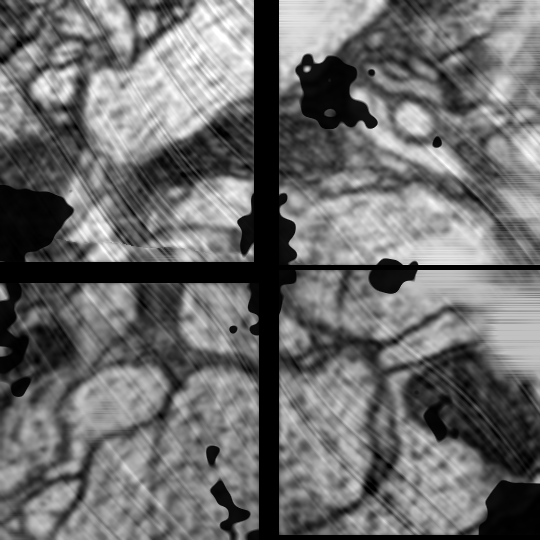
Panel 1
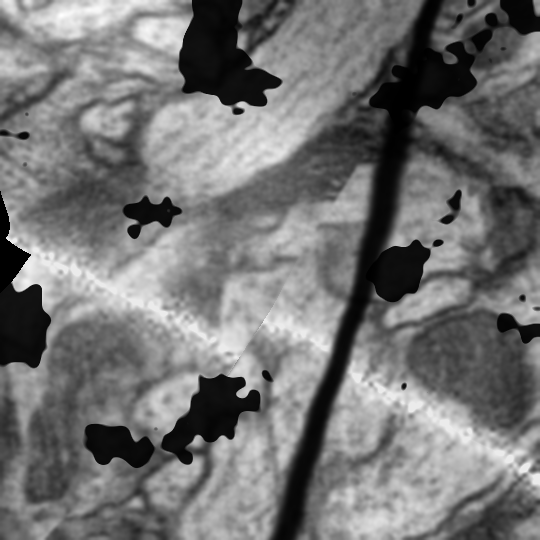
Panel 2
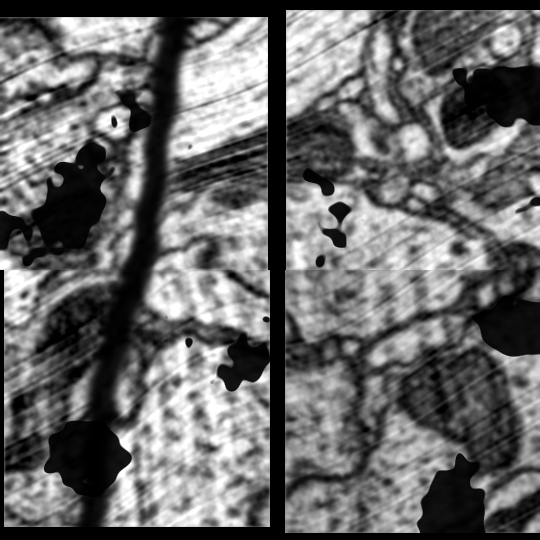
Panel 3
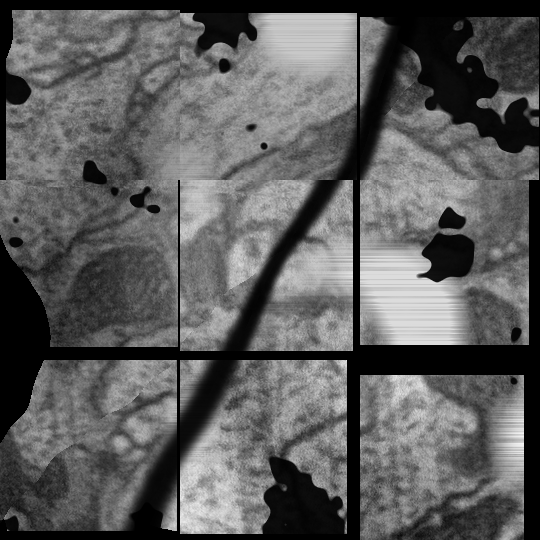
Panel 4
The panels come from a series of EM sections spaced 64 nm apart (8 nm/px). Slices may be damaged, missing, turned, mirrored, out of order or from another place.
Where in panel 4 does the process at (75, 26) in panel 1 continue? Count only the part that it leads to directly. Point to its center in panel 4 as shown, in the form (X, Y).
(225, 51)

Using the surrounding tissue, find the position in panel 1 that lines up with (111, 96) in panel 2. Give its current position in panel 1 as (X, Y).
(61, 58)

